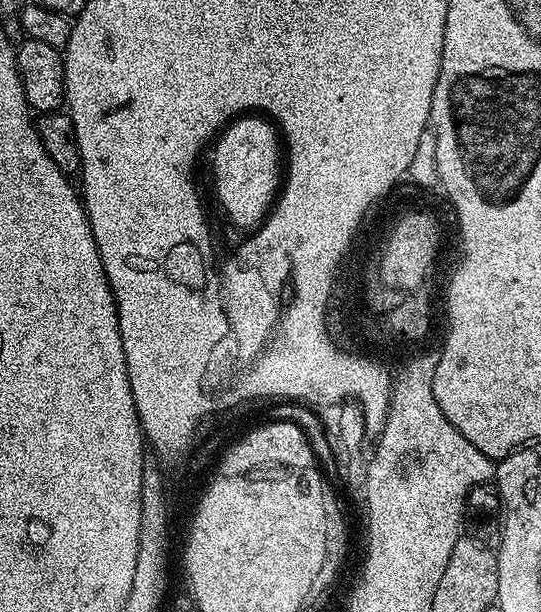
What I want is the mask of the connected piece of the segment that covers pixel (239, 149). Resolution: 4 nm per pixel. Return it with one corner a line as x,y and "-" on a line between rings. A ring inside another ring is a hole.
242,116
231,121
213,143
214,187
219,207
225,217
226,214
230,217
231,224
242,230
257,227
257,222
269,215
276,201
284,174
278,142
280,134
273,121
262,116

